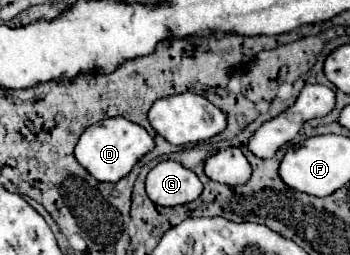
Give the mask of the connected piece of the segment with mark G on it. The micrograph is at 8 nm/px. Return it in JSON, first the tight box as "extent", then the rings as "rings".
{"extent":[146,161,202,207],"rings":[[[162,161],[146,177],[146,193],[152,203],[162,207],[184,205],[200,197],[202,183],[194,171],[178,161]]]}

